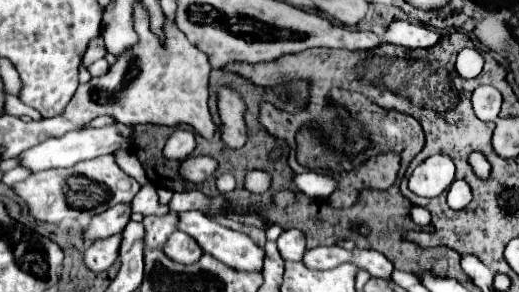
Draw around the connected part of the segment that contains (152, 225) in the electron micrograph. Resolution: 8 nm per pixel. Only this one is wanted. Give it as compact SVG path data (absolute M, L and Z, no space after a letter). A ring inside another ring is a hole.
M165 213L165 215L147 215L143 219L145 225L145 245L147 249L159 249L159 245L163 245L169 235L177 229L179 225L179 215L177 213Z

